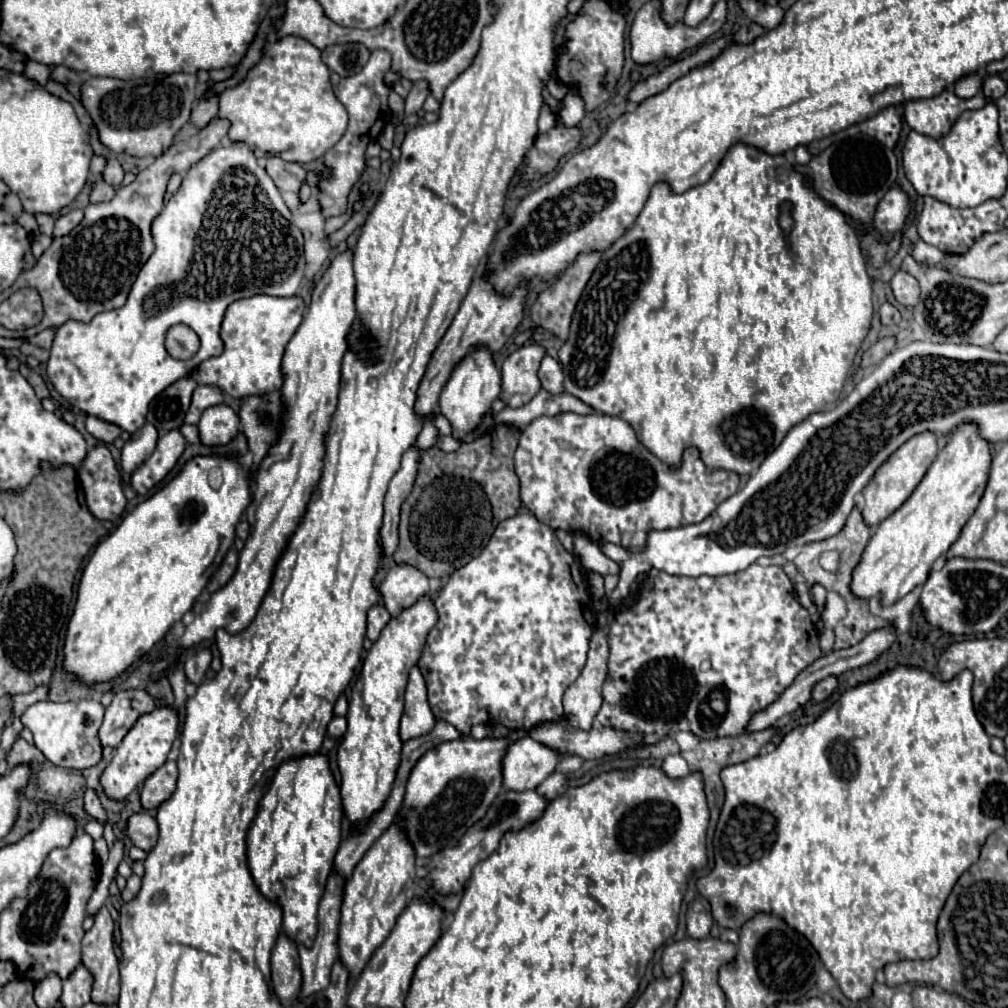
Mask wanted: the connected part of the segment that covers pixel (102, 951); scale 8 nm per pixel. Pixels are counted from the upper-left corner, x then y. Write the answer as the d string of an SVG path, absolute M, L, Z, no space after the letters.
M103 906L91 930L81 940L81 962L93 976L91 1002L117 1004L119 998L119 960L113 952L113 920Z

